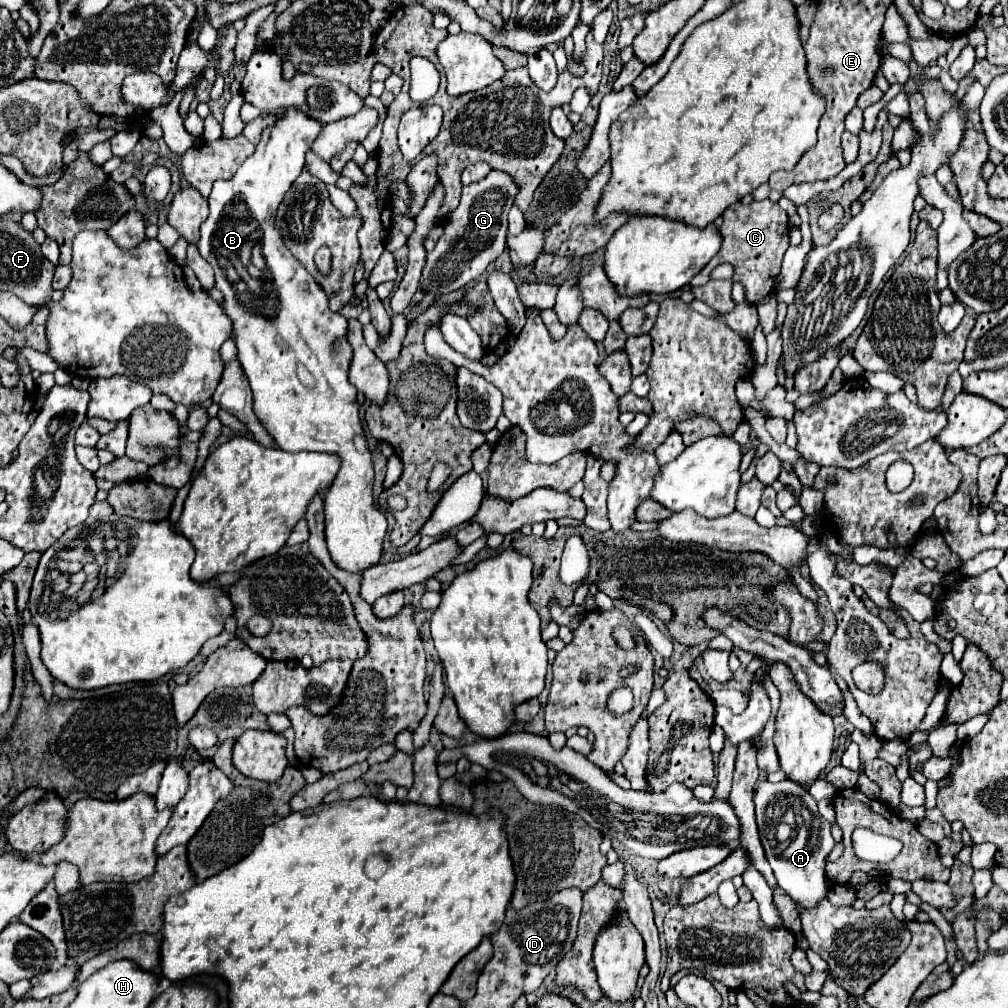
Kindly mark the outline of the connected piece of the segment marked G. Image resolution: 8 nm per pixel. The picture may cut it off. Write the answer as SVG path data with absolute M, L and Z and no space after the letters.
M491 170L481 182L463 188L461 204L451 212L451 224L445 226L445 234L437 242L435 250L427 254L427 264L421 276L421 288L437 296L455 292L469 282L475 282L491 262L495 262L505 250L507 238L507 212L513 206L513 198L519 192L519 184L503 170Z

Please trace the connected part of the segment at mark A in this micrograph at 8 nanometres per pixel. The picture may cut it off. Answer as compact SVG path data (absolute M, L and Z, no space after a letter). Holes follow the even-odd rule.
M767 780L767 782L759 782L755 790L755 812L757 812L761 844L775 872L777 884L803 910L815 908L821 900L827 898L827 892L829 892L829 886L825 882L825 860L835 844L829 832L829 822L819 814L815 798L791 780L783 780L777 784ZM779 822L787 822L791 828L791 836L783 842L775 838L775 830Z

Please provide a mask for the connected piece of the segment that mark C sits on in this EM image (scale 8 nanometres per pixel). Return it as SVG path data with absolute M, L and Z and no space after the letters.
M735 202L723 212L723 226L719 228L723 236L721 250L711 258L711 262L691 280L691 286L705 284L711 276L711 270L723 262L733 264L739 282L745 286L747 302L757 304L777 288L777 278L781 272L781 260L789 248L789 220L787 212L781 210L775 202L751 202L749 206Z

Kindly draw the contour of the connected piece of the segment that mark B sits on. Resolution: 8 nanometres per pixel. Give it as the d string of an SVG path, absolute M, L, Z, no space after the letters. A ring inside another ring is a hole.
M295 106L283 108L283 114L275 118L273 126L263 130L261 142L255 152L241 164L231 180L217 180L209 194L209 218L203 222L201 240L197 244L201 256L215 270L215 286L223 294L221 308L233 322L231 338L237 346L237 360L249 378L253 390L253 410L269 434L277 440L277 446L289 452L295 450L315 450L315 452L335 452L341 458L339 474L325 494L325 538L331 558L337 566L347 572L359 572L371 568L381 558L381 544L387 532L385 514L375 508L371 488L373 488L373 466L371 452L367 448L365 432L359 422L357 410L357 390L349 384L347 374L351 366L351 344L347 342L347 318L329 308L329 298L315 282L311 274L297 262L297 258L285 248L279 230L275 230L273 220L283 194L291 188L293 180L301 174L305 164L305 154L317 134L321 124L307 118ZM261 254L261 264L257 268L257 256Z

